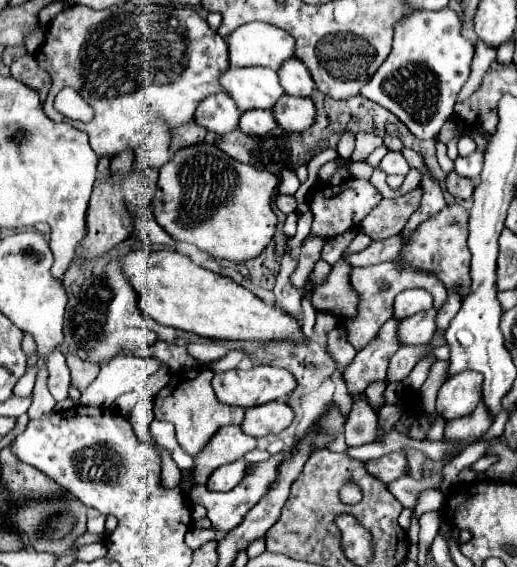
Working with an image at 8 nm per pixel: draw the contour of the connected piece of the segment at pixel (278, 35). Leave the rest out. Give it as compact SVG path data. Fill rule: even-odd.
M249 22L227 36L231 66L267 66L279 70L281 62L293 56L293 36L285 30L265 24Z

